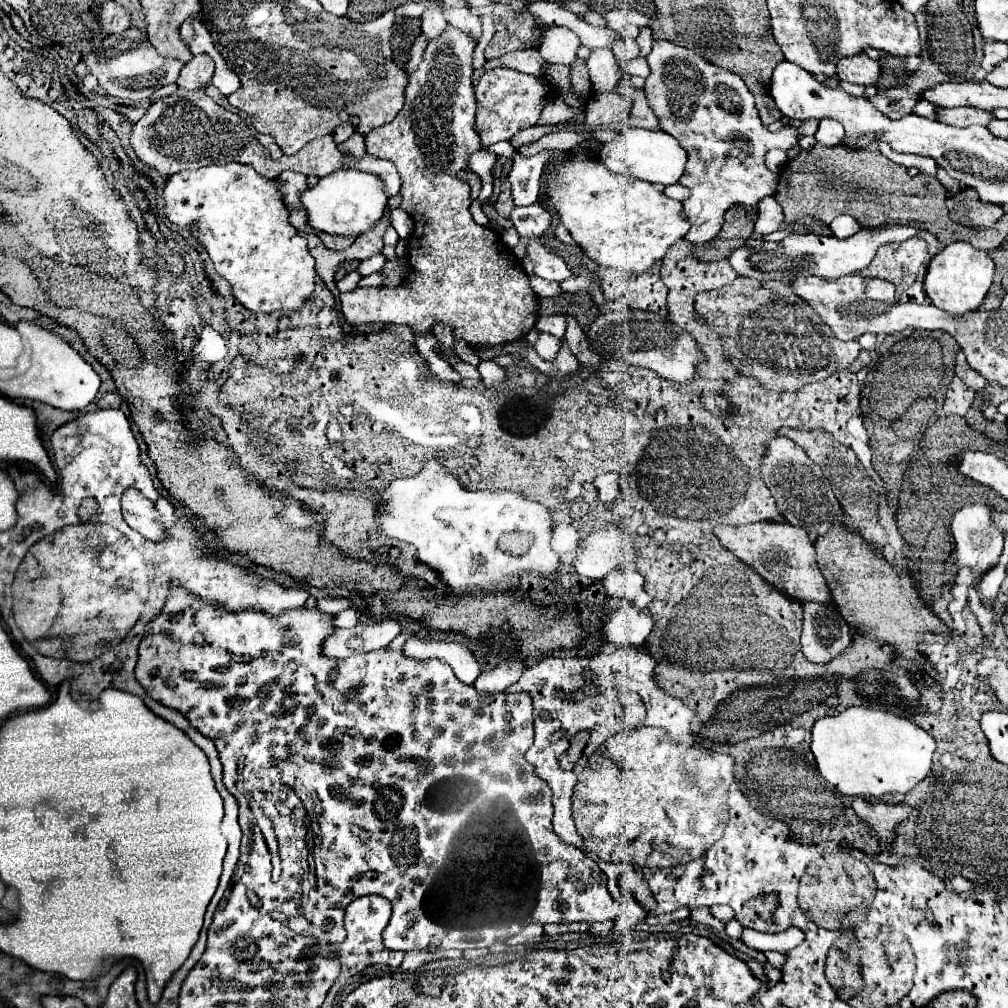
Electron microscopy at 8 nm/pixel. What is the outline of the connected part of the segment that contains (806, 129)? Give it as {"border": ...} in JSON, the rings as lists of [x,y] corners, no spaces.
{"border":[[[655,39],[653,49],[647,55],[647,63],[651,67],[651,73],[645,83],[647,103],[653,109],[655,117],[659,119],[659,127],[663,131],[675,135],[683,143],[683,147],[687,149],[687,155],[689,155],[685,173],[679,179],[679,183],[691,191],[689,199],[683,201],[683,215],[691,223],[691,229],[685,235],[685,239],[695,245],[701,245],[719,235],[723,217],[731,205],[757,207],[757,201],[761,197],[775,193],[779,179],[775,177],[775,173],[771,173],[765,167],[765,153],[773,147],[789,149],[791,145],[797,143],[799,135],[815,135],[819,121],[815,121],[815,119],[805,121],[797,133],[793,127],[785,127],[783,131],[777,131],[777,133],[767,131],[759,119],[759,113],[755,107],[755,97],[739,75],[731,73],[729,69],[713,65],[701,53],[695,53],[673,41]]]}

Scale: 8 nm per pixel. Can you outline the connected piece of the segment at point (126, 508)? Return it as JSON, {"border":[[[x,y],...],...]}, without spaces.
{"border":[[[129,487],[121,497],[121,509],[123,519],[127,525],[135,531],[139,531],[149,541],[161,541],[165,539],[165,525],[161,521],[159,511],[155,509],[155,503],[145,499],[135,487]]]}

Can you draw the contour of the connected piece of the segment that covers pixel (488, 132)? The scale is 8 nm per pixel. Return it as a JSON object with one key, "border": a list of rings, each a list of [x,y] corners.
{"border":[[[511,69],[485,71],[475,85],[477,95],[477,121],[475,131],[481,137],[481,145],[493,145],[499,141],[509,141],[517,131],[533,127],[539,119],[541,109],[547,99],[547,81],[537,75],[527,75]]]}

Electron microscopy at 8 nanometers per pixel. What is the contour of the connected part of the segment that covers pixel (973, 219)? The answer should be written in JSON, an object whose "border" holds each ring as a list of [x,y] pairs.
{"border":[[[947,197],[949,215],[953,221],[965,227],[993,227],[1003,217],[1003,207],[995,203],[983,203],[981,199],[969,197]]]}

